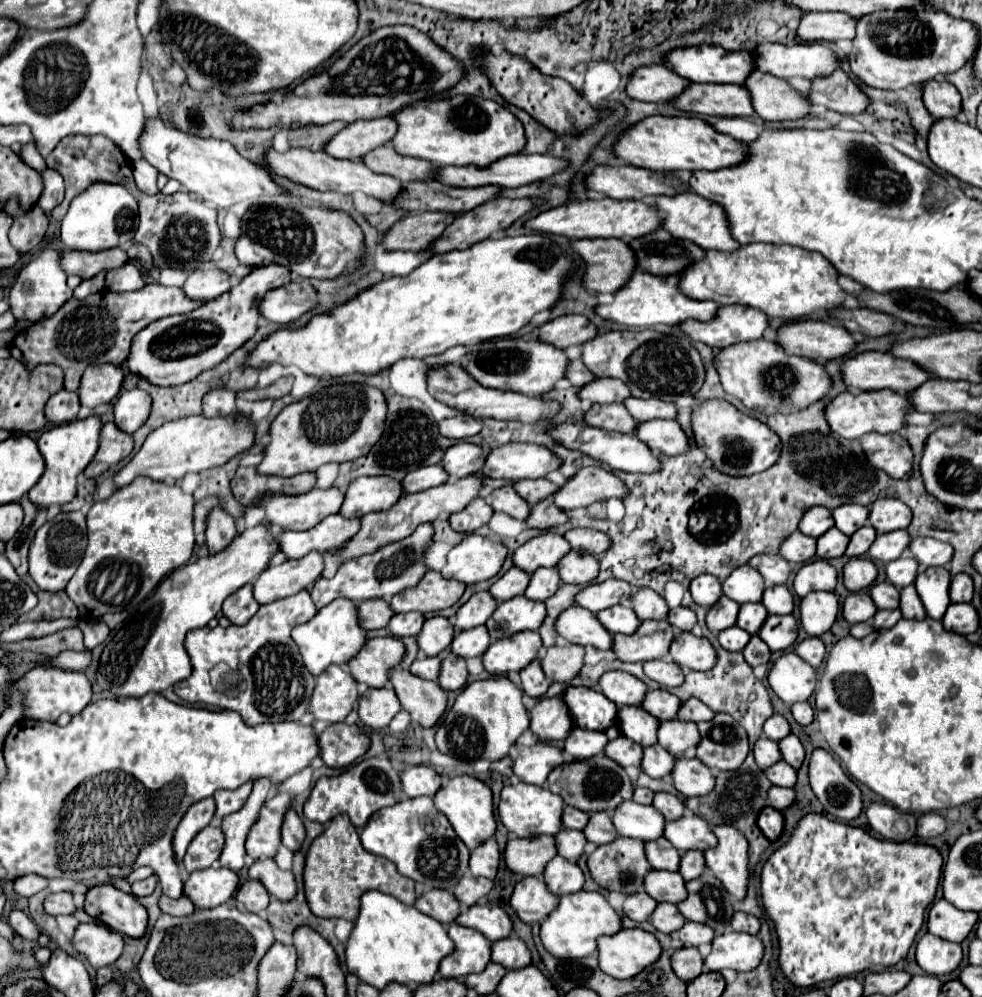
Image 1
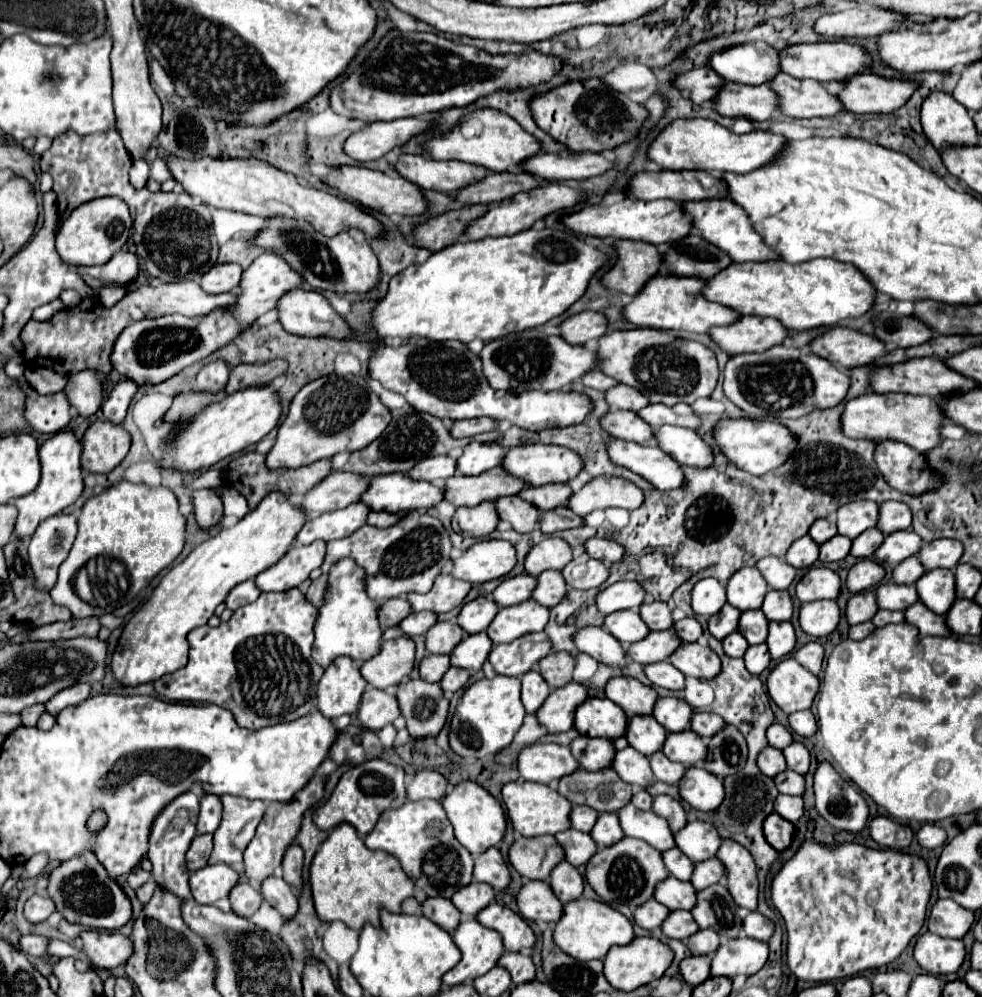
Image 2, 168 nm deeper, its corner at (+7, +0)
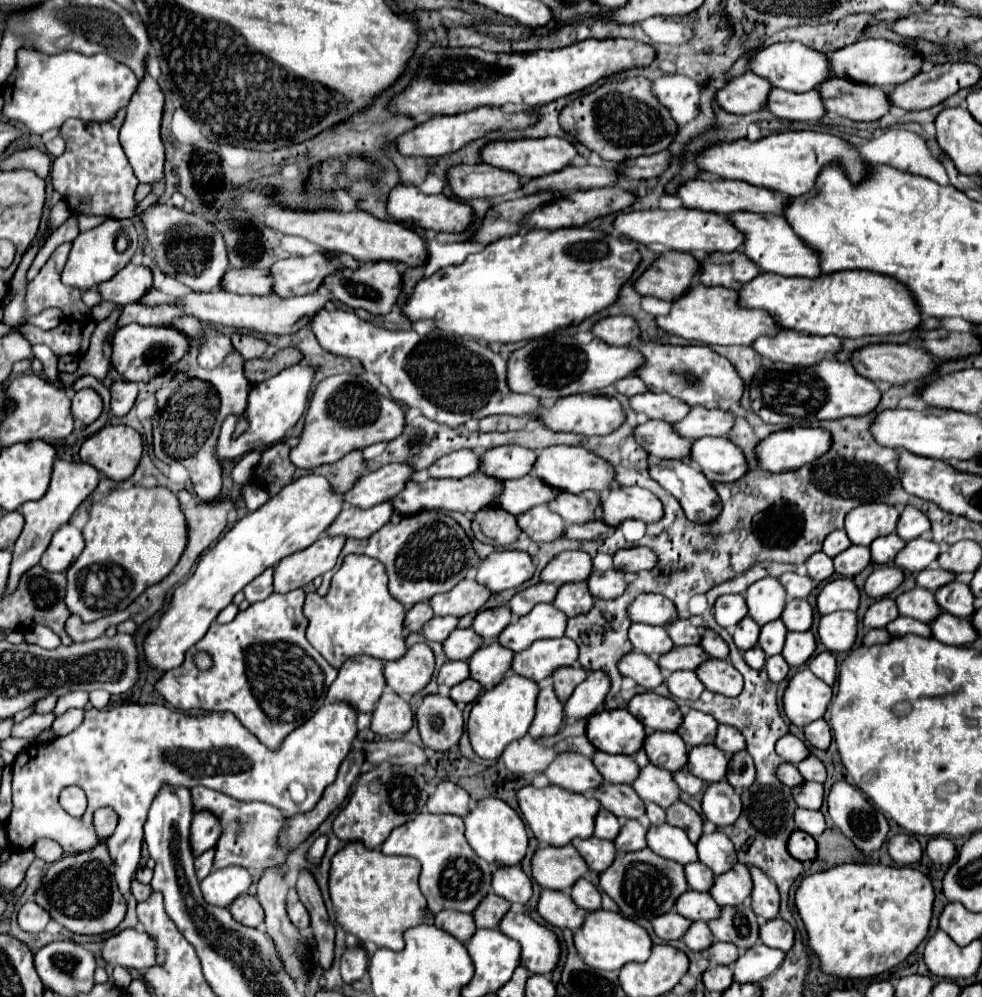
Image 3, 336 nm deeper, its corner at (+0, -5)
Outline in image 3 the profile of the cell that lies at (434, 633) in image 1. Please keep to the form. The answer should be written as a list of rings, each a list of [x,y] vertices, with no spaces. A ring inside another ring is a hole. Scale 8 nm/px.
[[[456,628],[446,640],[444,640],[444,654],[448,660],[468,660],[474,650],[478,650],[484,644],[484,640],[472,630],[472,628]]]

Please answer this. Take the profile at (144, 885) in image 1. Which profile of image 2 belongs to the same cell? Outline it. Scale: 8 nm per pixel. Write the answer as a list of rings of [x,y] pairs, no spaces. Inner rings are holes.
[[[135,867],[135,869],[129,873],[129,885],[131,885],[133,889],[137,889],[137,887],[141,887],[149,877],[151,877],[149,871],[145,871],[145,869],[141,869],[141,867]]]

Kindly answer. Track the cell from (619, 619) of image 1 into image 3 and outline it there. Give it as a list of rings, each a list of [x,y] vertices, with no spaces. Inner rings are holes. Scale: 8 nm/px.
[[[632,624],[628,630],[628,638],[632,642],[632,648],[636,652],[642,652],[656,660],[660,654],[672,650],[674,642],[668,638],[666,630],[660,626],[650,626],[650,624]]]

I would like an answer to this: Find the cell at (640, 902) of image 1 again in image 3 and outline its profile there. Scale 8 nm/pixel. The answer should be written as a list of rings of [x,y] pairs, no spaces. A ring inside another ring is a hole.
[[[670,910],[666,914],[660,914],[652,920],[652,928],[658,938],[662,940],[676,940],[682,938],[692,922],[684,916],[680,916],[676,910]]]

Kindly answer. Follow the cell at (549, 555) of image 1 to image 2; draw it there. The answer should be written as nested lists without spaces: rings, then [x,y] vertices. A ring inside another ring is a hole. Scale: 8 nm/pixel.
[[[549,537],[529,551],[525,559],[525,571],[533,577],[541,575],[547,569],[561,571],[571,559],[573,559],[573,549],[565,545],[565,541],[561,541],[559,537]]]

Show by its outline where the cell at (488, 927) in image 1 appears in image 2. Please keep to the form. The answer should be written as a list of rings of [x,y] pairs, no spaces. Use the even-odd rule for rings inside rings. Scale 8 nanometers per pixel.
[[[491,903],[477,915],[477,921],[489,929],[499,931],[503,937],[505,951],[509,951],[509,953],[535,947],[537,937],[535,937],[533,929],[527,925],[527,921],[521,915],[513,913],[509,907]]]

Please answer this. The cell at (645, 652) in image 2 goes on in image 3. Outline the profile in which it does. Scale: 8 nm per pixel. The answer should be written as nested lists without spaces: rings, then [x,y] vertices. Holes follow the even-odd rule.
[[[692,644],[692,646],[674,646],[670,652],[666,652],[658,658],[658,666],[660,666],[660,670],[666,670],[666,672],[694,670],[706,658],[708,658],[708,654],[704,654],[704,650],[696,644]]]

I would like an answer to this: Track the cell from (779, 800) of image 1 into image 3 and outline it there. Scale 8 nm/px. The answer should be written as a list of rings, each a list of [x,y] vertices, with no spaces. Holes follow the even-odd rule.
[[[796,808],[794,812],[794,822],[798,830],[808,832],[810,836],[818,836],[826,824],[824,824],[824,816],[818,810],[806,810],[806,808]]]

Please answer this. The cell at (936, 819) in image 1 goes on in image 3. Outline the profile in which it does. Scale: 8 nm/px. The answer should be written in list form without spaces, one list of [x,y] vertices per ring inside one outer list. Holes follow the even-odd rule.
[[[936,836],[936,838],[932,838],[932,840],[928,842],[926,854],[928,854],[930,860],[936,862],[936,864],[950,864],[950,862],[954,860],[954,856],[956,856],[956,848],[954,848],[954,844],[952,844],[948,838]]]

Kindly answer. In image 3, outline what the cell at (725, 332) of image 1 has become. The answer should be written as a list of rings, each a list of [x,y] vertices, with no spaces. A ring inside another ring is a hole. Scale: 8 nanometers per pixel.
[[[778,328],[774,336],[762,336],[752,342],[752,350],[768,360],[780,360],[796,366],[812,366],[824,358],[832,358],[840,348],[836,336],[814,336]]]

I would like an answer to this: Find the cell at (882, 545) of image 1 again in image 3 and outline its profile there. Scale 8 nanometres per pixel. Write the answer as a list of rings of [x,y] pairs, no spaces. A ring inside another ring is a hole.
[[[914,538],[904,544],[904,548],[896,554],[894,564],[908,572],[920,572],[928,568],[940,554],[940,546],[932,540]]]

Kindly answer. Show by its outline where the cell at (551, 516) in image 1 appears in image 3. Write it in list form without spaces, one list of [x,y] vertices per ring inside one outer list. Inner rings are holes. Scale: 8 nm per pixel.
[[[594,520],[594,522],[586,522],[586,524],[574,524],[568,526],[564,530],[564,538],[572,538],[572,540],[598,540],[598,538],[606,538],[614,532],[614,528],[610,528],[608,524],[604,524],[602,520]]]

